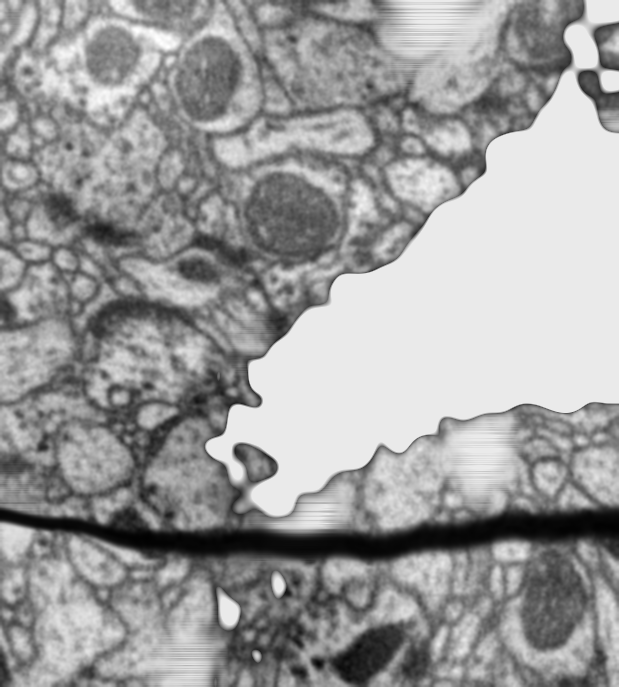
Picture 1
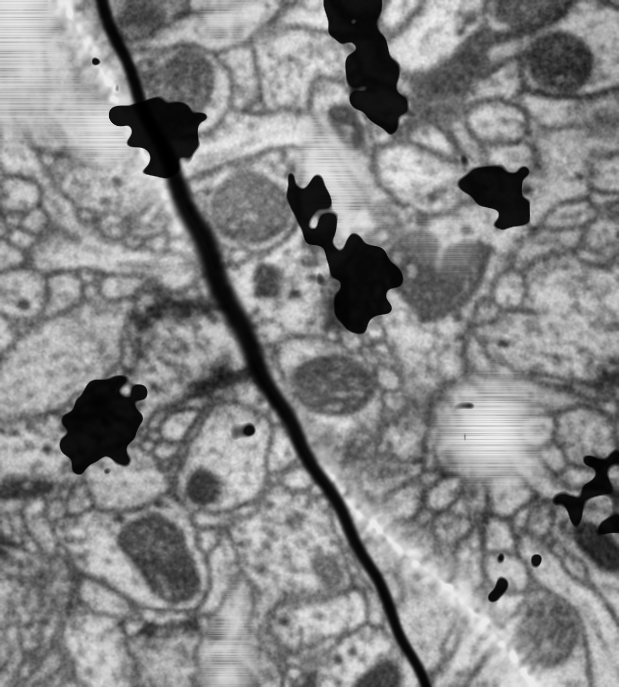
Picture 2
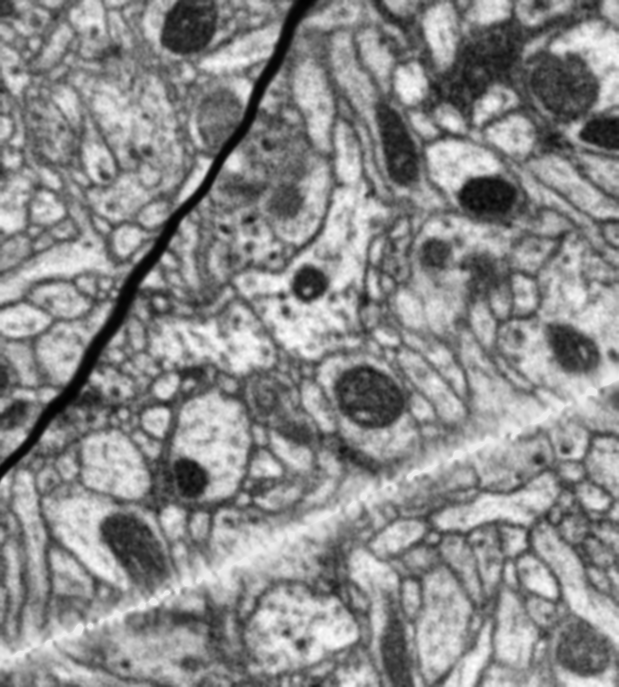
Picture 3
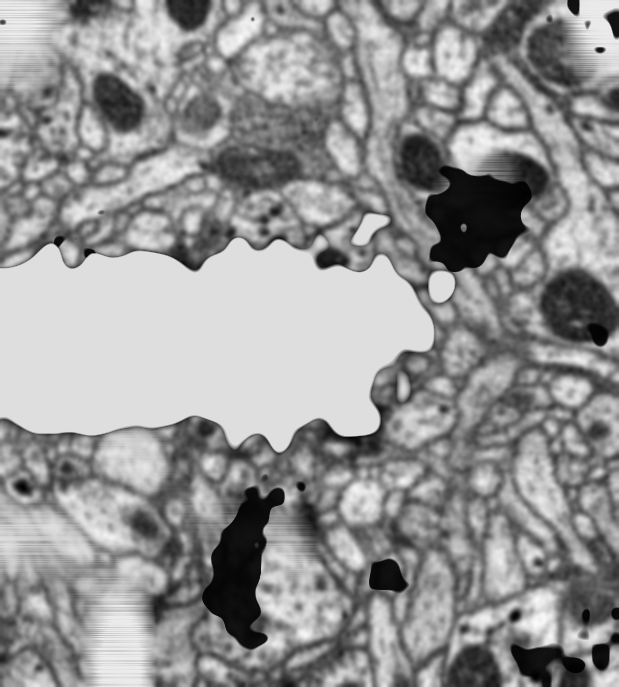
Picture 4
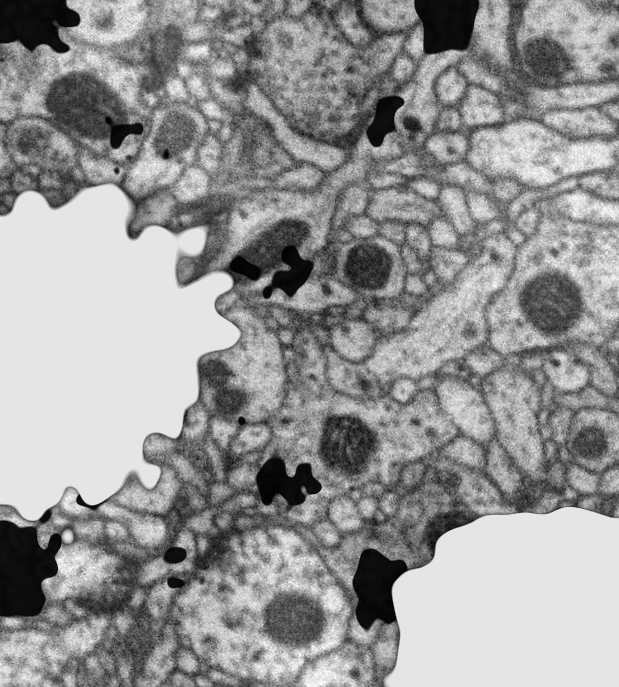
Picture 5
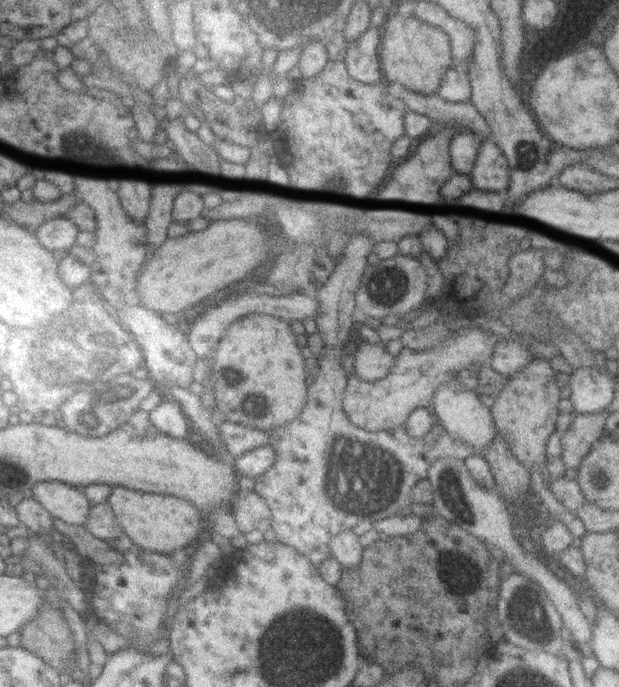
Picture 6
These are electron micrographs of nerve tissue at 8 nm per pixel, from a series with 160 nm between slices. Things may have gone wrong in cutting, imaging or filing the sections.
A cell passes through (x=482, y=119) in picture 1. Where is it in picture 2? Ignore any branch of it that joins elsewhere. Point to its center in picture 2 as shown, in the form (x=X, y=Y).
(x=519, y=159)

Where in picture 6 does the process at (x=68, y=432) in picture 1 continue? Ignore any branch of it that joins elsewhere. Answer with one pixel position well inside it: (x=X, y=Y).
(x=163, y=524)

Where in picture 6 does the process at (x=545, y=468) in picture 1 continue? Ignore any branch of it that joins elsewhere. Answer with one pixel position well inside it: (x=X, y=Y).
(x=591, y=390)

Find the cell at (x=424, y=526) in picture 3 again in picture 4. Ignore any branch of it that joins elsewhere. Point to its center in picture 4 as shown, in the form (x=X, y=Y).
(x=361, y=502)

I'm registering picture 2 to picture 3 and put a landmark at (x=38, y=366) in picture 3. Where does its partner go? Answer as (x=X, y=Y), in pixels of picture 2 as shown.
(x=18, y=378)

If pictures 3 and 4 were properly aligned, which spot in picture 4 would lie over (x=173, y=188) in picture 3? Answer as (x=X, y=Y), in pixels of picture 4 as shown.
(x=161, y=146)

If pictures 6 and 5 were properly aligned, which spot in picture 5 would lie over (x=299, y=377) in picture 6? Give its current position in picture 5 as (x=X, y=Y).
(x=282, y=360)

